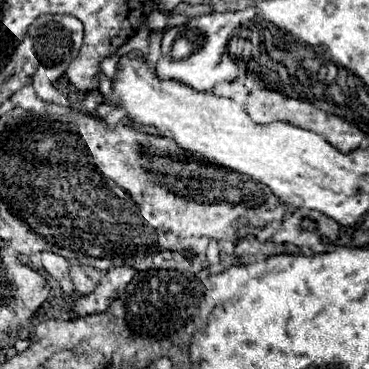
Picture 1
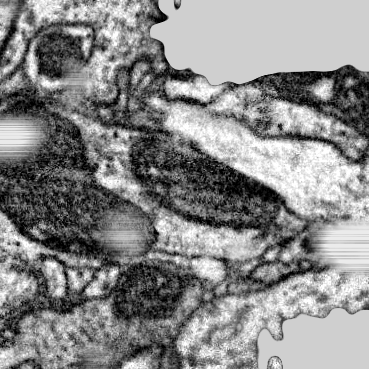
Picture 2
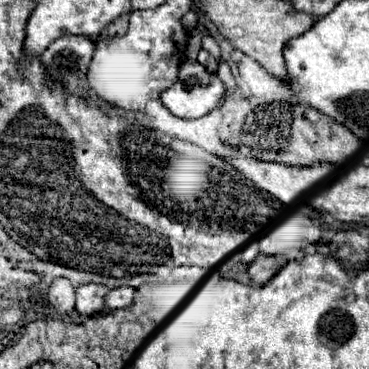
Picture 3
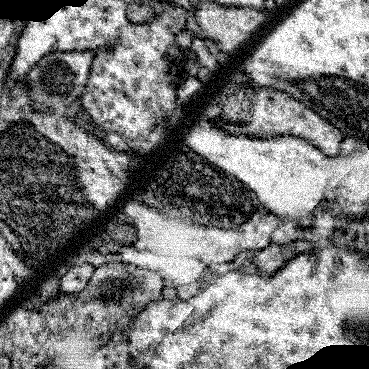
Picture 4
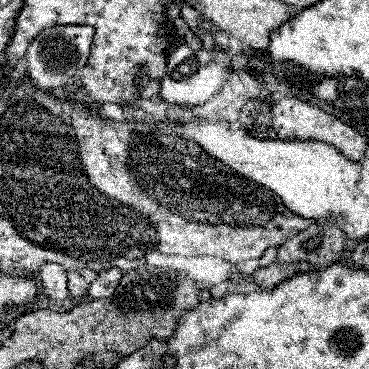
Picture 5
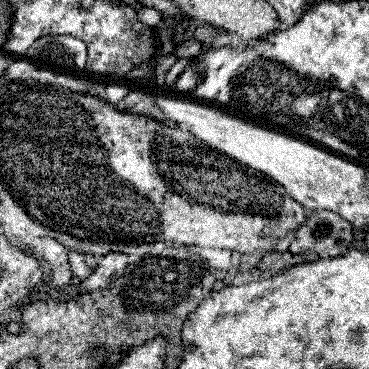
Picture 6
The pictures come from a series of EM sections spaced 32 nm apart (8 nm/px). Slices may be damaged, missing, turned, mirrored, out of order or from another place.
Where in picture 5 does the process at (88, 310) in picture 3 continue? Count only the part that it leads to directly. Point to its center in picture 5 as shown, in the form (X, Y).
(79, 281)

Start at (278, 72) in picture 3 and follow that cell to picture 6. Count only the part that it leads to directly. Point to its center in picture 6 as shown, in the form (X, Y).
(235, 7)

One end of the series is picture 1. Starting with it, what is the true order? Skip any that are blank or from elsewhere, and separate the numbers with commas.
1, 6, 2, 5, 4, 3

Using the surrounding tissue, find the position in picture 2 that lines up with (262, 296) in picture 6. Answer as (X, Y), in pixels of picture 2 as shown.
(257, 304)

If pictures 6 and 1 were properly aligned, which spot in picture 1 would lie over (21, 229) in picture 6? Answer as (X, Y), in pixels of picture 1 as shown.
(20, 249)

